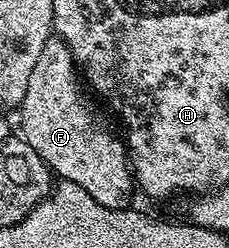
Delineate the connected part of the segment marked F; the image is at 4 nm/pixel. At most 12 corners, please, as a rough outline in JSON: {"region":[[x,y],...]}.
{"region":[[50,36],[20,137],[60,181],[130,209],[127,147],[101,123],[67,44]]}

